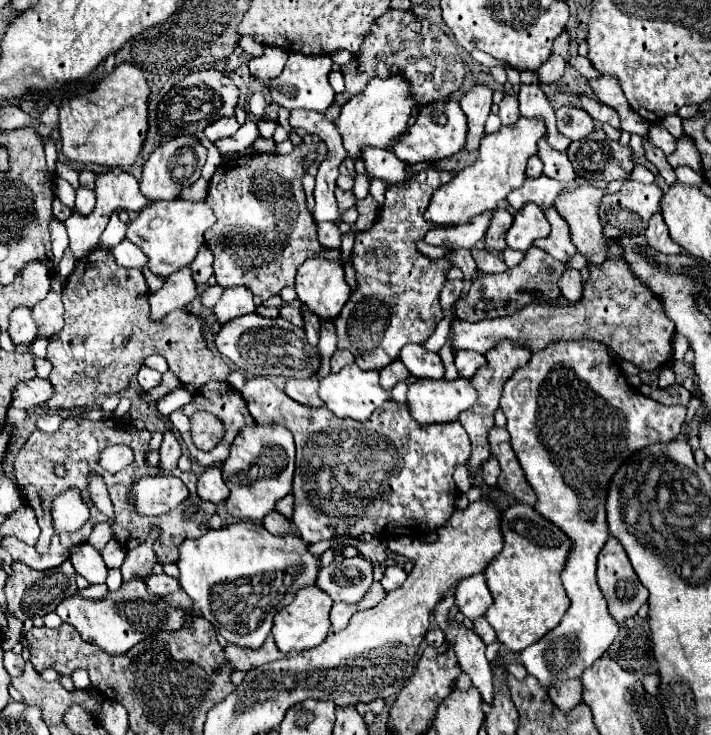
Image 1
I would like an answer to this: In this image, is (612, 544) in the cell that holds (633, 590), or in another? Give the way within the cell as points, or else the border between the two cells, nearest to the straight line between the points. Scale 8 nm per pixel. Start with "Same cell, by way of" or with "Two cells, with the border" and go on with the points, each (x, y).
Same cell, by way of (631, 584)

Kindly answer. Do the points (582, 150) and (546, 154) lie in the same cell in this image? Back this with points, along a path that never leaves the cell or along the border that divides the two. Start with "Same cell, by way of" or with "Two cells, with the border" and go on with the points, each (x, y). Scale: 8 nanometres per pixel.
Two cells, with the border (565, 152), (569, 156), (570, 162), (572, 163), (574, 170), (576, 171), (577, 177)

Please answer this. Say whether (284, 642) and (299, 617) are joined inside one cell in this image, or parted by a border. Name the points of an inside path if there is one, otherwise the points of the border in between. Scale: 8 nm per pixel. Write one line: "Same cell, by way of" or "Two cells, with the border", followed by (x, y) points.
Same cell, by way of (292, 631)

